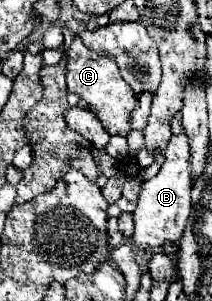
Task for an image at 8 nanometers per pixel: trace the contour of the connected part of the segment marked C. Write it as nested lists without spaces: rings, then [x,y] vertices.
[[[78,36],[72,40],[70,50],[68,50],[66,84],[72,94],[88,102],[90,110],[96,114],[96,118],[102,122],[102,126],[106,128],[110,136],[116,136],[116,134],[128,136],[136,94],[126,84],[126,80],[122,80],[118,72],[118,64],[114,64],[114,60],[110,60],[108,56],[98,56],[98,52],[86,48]]]

